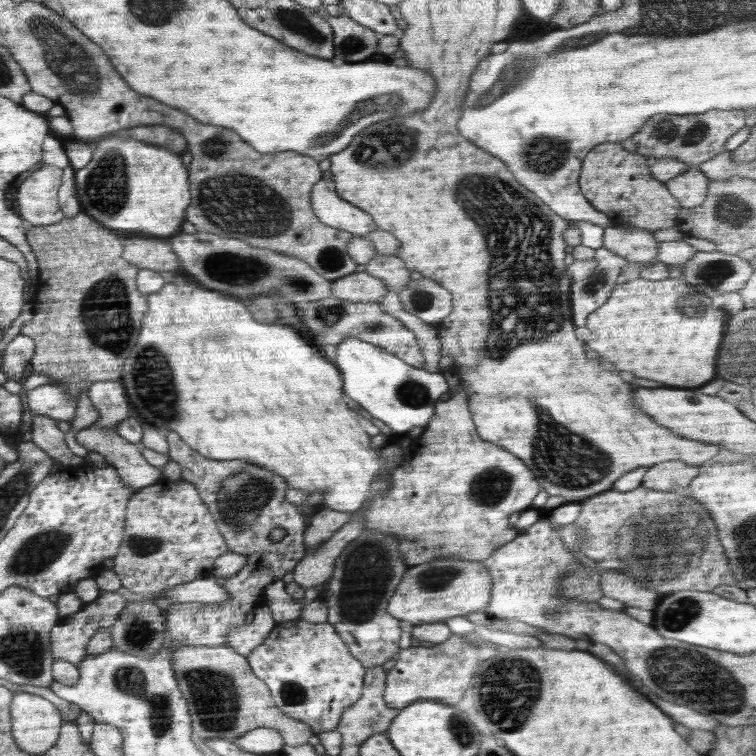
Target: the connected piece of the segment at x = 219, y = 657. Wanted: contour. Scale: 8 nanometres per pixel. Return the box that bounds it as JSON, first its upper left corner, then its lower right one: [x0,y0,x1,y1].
[172,646,313,746]

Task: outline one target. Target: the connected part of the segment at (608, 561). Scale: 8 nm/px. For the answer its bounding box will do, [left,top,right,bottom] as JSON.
[574,488,740,594]

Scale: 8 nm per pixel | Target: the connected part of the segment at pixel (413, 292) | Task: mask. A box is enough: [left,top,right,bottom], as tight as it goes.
[397,277,453,326]

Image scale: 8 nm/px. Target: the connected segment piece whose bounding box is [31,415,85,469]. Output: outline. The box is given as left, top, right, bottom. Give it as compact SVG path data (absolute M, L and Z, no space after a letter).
M46 415L32 416L32 441L34 441L41 449L44 449L46 454L49 454L54 462L61 463L65 468L75 468L82 466L85 463L85 458L76 456L66 445L64 441L64 433L58 428L57 421Z

